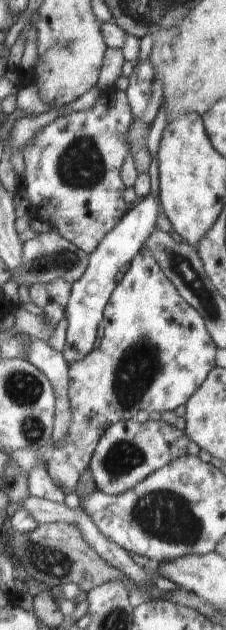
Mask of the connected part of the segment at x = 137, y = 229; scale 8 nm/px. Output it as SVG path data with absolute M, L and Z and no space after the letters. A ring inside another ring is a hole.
M151 195L144 197L134 208L126 211L120 222L100 241L96 250L89 254L84 274L73 282L70 296L65 306L65 317L68 321L66 340L61 351L68 366L81 361L93 348L96 342L96 333L103 322L103 310L110 300L112 291L116 284L118 270L131 262L143 248L144 242L156 227L156 216L158 216L159 199Z

